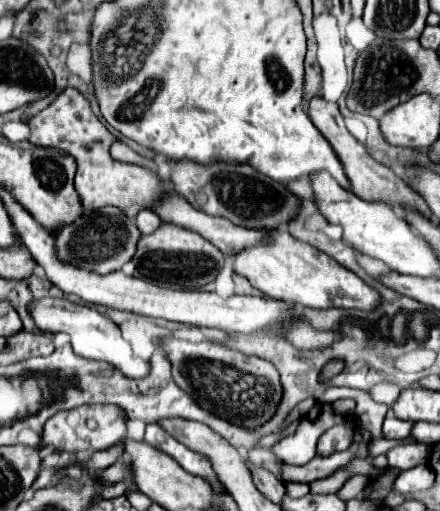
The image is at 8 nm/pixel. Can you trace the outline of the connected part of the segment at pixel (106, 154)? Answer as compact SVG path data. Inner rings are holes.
M64 88L50 106L46 106L42 112L28 120L28 126L30 144L60 148L62 152L76 158L78 170L74 178L74 188L80 194L82 206L86 210L118 206L126 210L126 214L136 216L142 208L148 208L156 198L160 198L164 188L168 188L158 180L156 174L150 174L148 168L120 162L110 156L110 146L116 142L116 138L94 116L90 102L76 88Z

